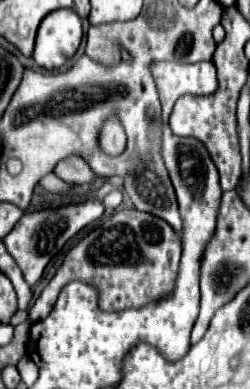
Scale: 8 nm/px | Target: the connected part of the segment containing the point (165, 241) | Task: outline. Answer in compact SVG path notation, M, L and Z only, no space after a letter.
M120 210L112 214L106 222L94 228L84 240L80 240L64 258L62 266L42 290L40 298L36 298L30 308L32 322L44 320L56 304L60 290L74 280L98 288L98 304L102 310L126 310L126 308L142 308L150 302L164 300L172 294L178 278L180 264L180 236L174 228L154 216L140 210Z

